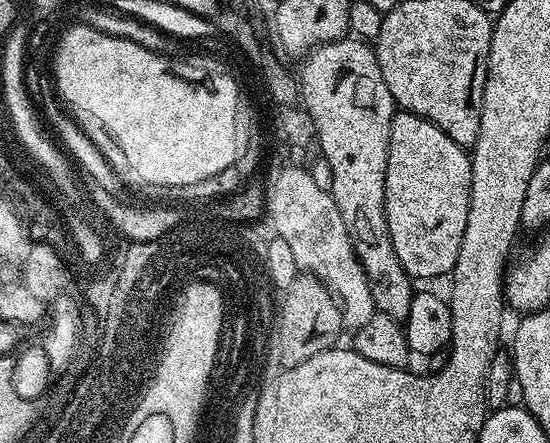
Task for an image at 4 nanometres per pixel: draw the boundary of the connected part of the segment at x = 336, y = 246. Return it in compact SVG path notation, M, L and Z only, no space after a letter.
M285 167L283 175L272 178L272 192L263 200L272 204L273 214L279 221L285 237L288 237L289 248L294 255L293 264L302 274L316 277L318 281L333 292L333 297L341 306L341 323L346 330L356 331L363 327L375 314L373 296L367 275L355 255L355 247L351 243L351 235L347 231L347 223L343 223L343 215L339 215L339 207L335 207L332 192L315 184L315 179L305 167Z

